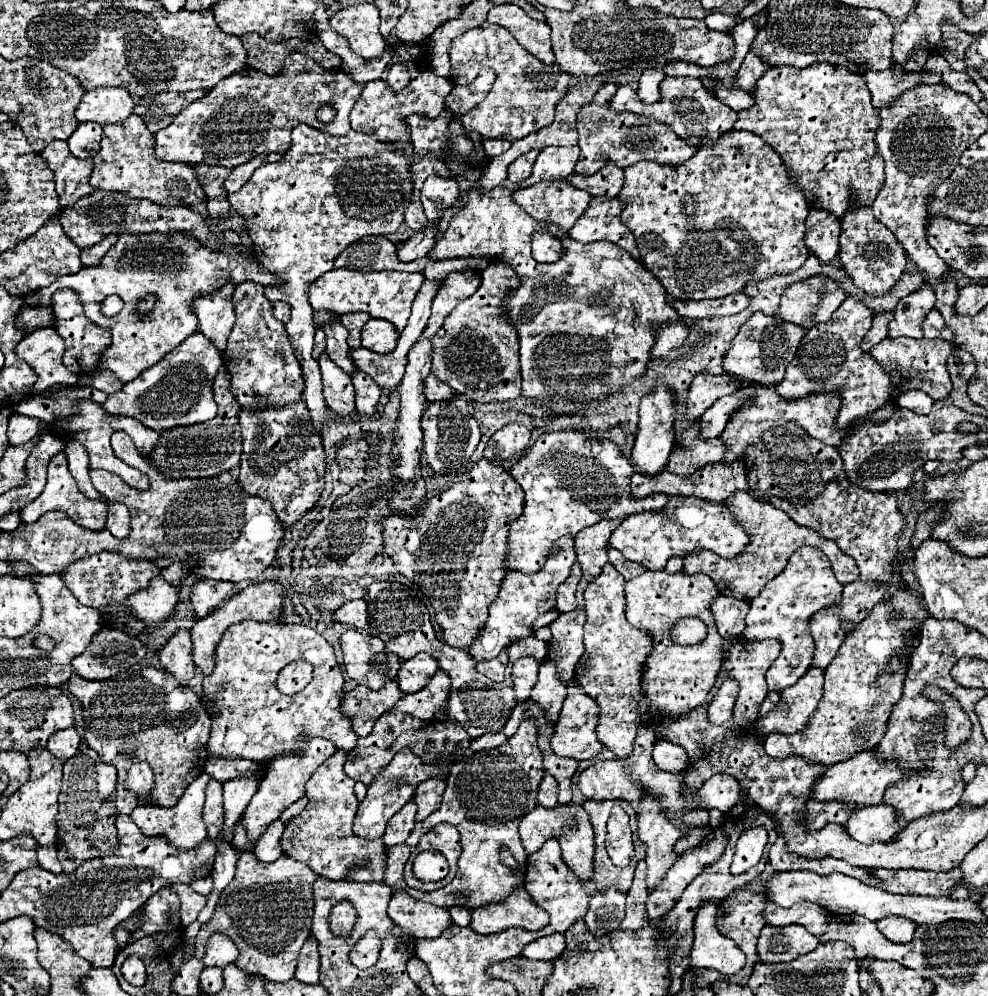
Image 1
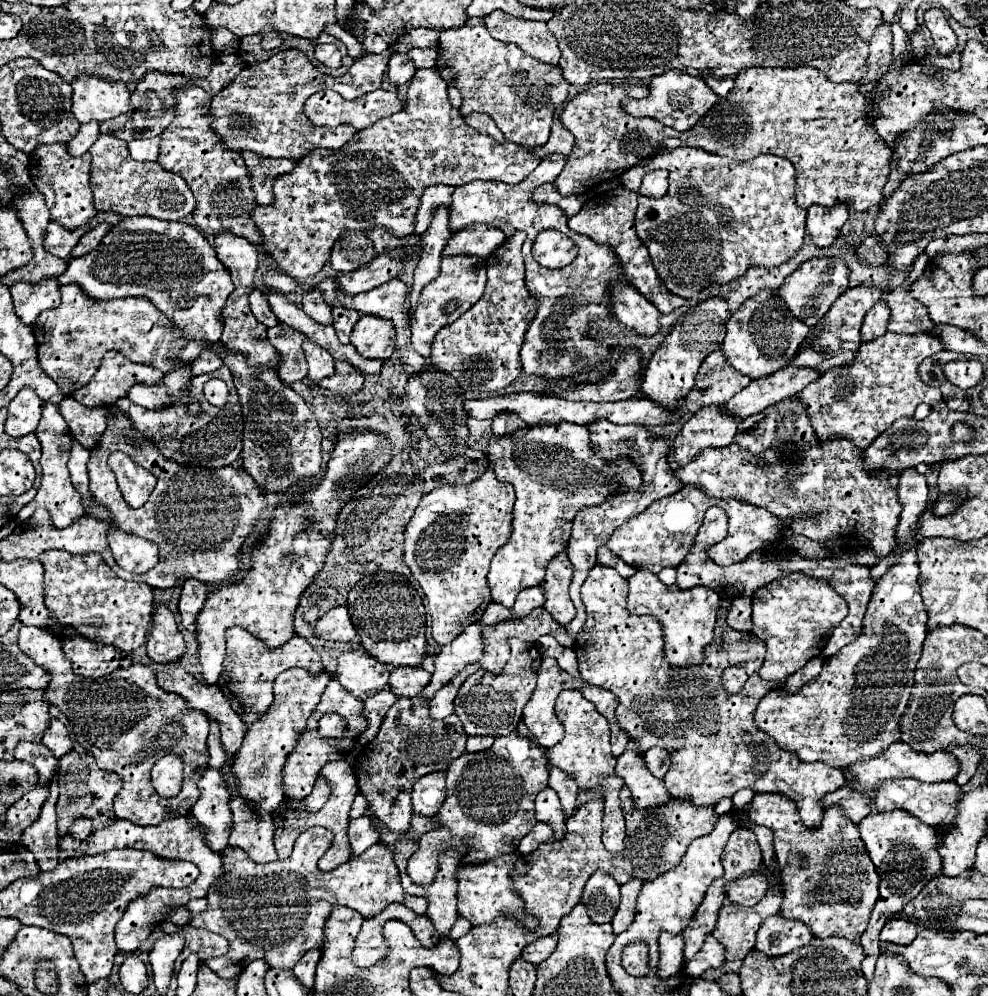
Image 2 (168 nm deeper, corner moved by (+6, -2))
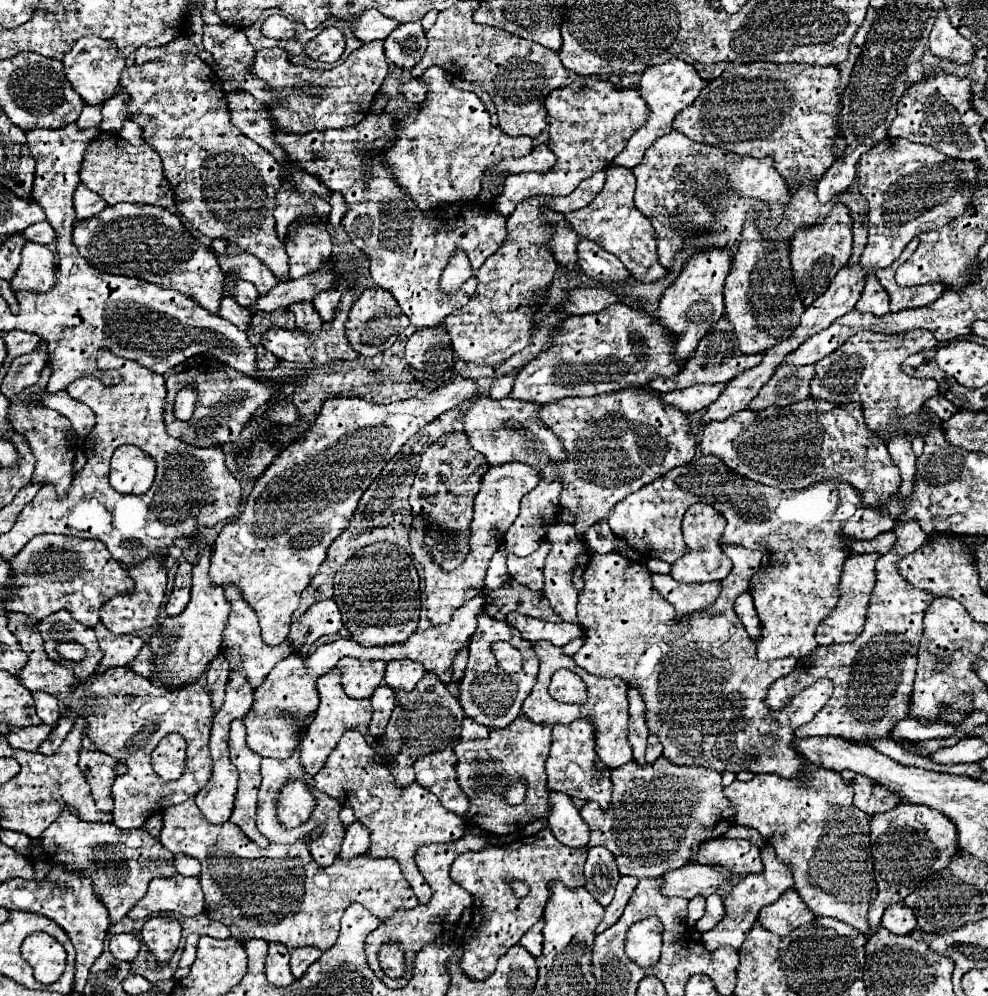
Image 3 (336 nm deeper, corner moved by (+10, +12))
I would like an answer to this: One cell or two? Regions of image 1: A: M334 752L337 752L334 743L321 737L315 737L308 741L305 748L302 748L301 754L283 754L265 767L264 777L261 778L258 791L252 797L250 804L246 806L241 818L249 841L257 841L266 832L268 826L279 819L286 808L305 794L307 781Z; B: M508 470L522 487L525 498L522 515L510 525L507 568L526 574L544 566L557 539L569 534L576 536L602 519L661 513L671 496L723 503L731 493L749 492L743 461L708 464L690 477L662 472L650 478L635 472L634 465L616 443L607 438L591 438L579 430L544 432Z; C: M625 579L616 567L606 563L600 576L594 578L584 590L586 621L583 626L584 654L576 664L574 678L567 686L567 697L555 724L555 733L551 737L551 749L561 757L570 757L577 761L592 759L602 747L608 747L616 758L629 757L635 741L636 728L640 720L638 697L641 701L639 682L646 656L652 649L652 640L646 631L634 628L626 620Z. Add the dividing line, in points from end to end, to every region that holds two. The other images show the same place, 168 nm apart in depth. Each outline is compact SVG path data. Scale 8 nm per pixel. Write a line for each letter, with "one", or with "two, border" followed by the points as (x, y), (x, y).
A: one
B: two, border (635, 472), (630, 476), (628, 485), (632, 499), (662, 492), (671, 495)
C: two, border (574, 679), (574, 683), (598, 707), (595, 734), (602, 746)

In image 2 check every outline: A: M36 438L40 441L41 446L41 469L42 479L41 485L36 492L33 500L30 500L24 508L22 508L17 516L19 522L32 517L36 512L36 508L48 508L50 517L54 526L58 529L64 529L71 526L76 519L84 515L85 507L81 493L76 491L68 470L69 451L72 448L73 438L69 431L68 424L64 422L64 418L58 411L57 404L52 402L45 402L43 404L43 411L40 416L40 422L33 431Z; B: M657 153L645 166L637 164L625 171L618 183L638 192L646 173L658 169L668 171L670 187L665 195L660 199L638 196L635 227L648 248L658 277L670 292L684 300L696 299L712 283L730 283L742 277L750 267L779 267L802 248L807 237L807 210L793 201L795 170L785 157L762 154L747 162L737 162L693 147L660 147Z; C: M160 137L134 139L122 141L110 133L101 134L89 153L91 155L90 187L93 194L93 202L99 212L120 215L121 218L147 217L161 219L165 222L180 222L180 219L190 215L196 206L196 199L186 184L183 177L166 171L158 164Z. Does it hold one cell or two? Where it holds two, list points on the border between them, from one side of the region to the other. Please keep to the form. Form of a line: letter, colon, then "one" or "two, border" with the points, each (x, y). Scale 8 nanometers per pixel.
A: one
B: one
C: two, border (127, 142), (127, 151), (136, 160), (156, 162)

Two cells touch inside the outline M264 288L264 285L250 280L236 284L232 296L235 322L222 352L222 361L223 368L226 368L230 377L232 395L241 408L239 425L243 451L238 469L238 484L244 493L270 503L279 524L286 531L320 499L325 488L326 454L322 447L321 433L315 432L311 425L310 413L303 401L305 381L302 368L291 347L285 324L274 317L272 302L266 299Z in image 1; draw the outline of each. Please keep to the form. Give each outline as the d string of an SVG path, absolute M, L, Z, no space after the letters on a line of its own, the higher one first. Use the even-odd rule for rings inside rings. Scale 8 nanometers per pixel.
M250 280L236 284L234 296L232 296L235 322L224 352L222 352L223 368L226 368L230 377L230 390L235 401L238 402L239 408L245 408L255 414L269 408L285 408L286 405L297 404L303 400L305 393L302 368L293 347L291 347L285 324L274 317L272 302L266 299L264 288L264 285Z
M303 400L297 404L286 405L285 408L265 409L258 414L241 408L239 425L243 451L238 469L238 484L244 493L270 503L283 531L286 531L314 507L324 491L326 454L322 447L321 433L315 432L311 425L310 413L307 412L306 402Z

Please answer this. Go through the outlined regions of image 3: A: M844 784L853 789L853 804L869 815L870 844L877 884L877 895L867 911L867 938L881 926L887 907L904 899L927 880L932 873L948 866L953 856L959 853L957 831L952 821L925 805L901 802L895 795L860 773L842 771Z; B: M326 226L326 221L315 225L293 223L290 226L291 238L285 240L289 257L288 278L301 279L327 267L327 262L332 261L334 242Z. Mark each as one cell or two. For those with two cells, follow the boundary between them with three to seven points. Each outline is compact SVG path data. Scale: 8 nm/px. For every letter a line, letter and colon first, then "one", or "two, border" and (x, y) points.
A: two, border (901, 802), (887, 810), (875, 812), (869, 816)
B: one

